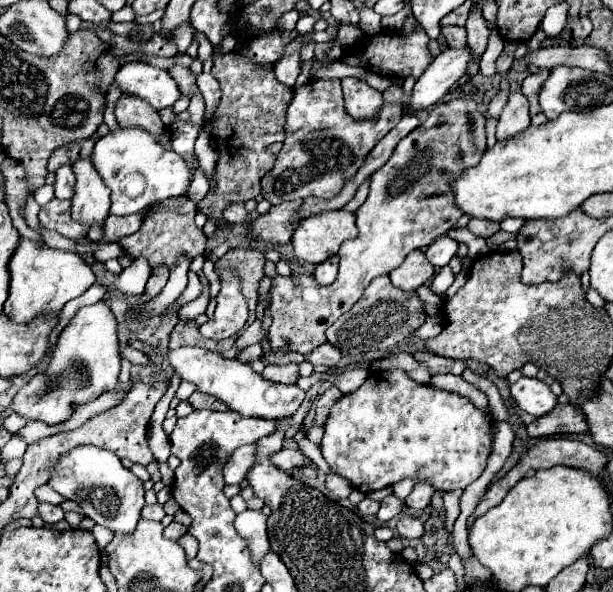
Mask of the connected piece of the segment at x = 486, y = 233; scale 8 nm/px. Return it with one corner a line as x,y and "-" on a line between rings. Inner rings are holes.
472,217
470,223
468,223
468,229
478,237
488,239
496,231
500,231
500,223
496,223
496,221
476,221
476,217

